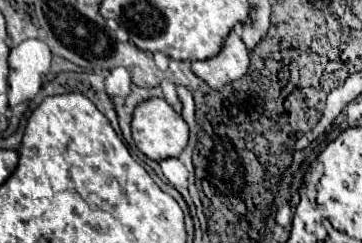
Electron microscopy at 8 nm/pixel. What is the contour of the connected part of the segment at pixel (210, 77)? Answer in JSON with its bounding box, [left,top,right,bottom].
[191,32,249,90]

